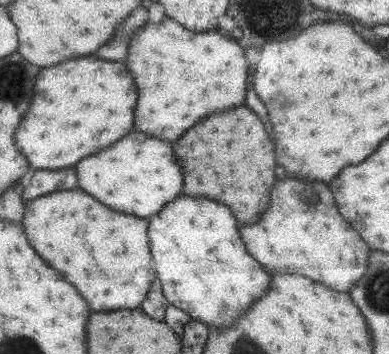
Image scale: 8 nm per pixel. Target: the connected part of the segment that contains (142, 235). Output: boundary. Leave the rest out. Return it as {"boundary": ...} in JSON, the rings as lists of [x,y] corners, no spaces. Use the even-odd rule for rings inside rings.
{"boundary":[[[60,191],[26,201],[22,219],[28,245],[46,261],[48,267],[60,271],[64,281],[76,287],[76,291],[80,293],[80,297],[84,297],[92,311],[134,309],[144,301],[150,281],[155,279],[155,271],[150,267],[153,262],[146,237],[147,224],[147,220],[110,211],[82,191]]]}

